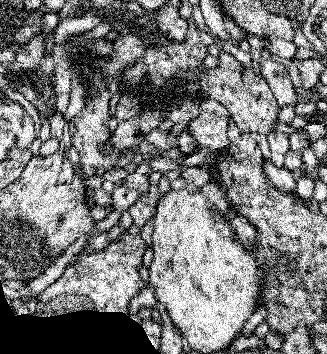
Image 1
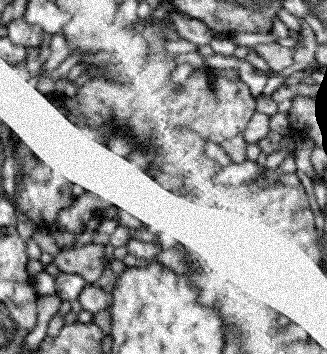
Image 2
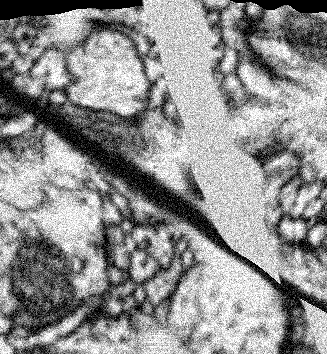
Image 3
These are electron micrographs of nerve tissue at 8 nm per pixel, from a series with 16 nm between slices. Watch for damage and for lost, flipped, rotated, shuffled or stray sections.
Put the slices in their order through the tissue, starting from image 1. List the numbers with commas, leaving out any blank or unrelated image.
1, 3, 2

